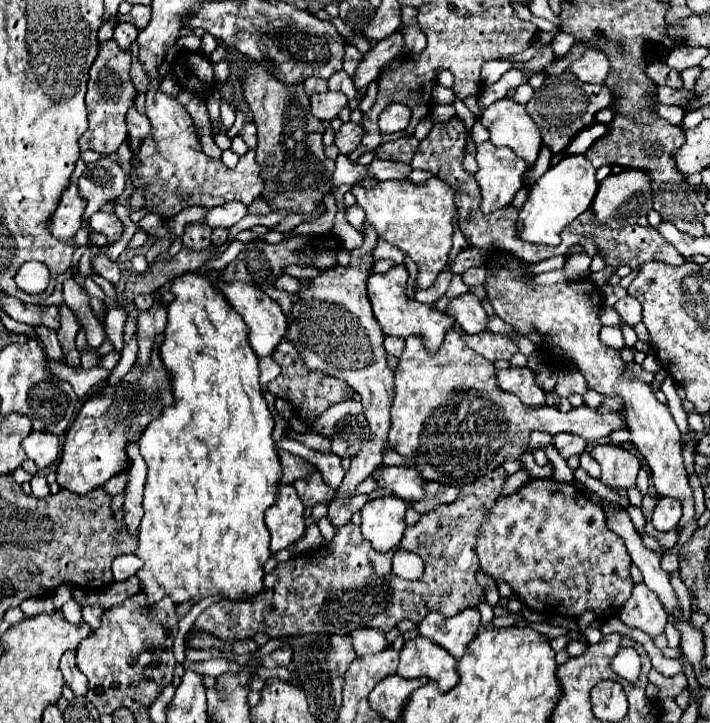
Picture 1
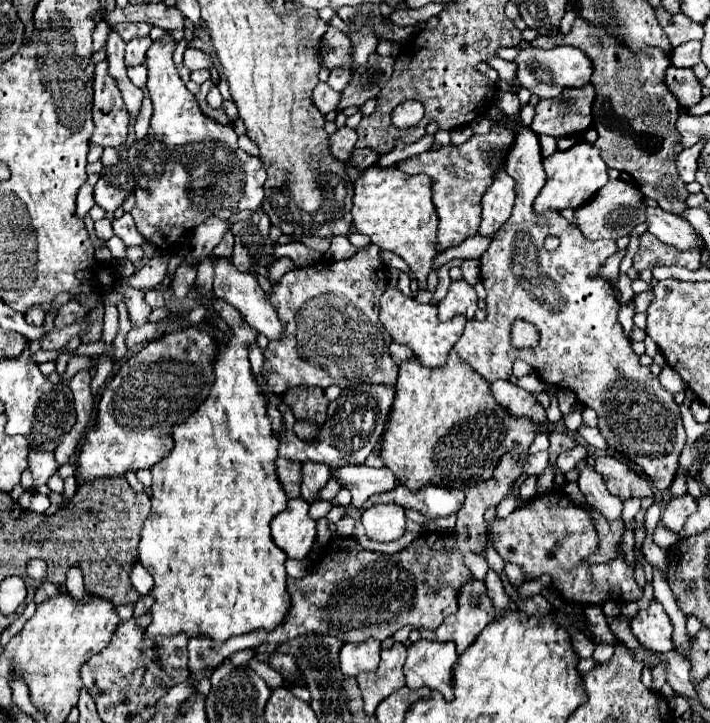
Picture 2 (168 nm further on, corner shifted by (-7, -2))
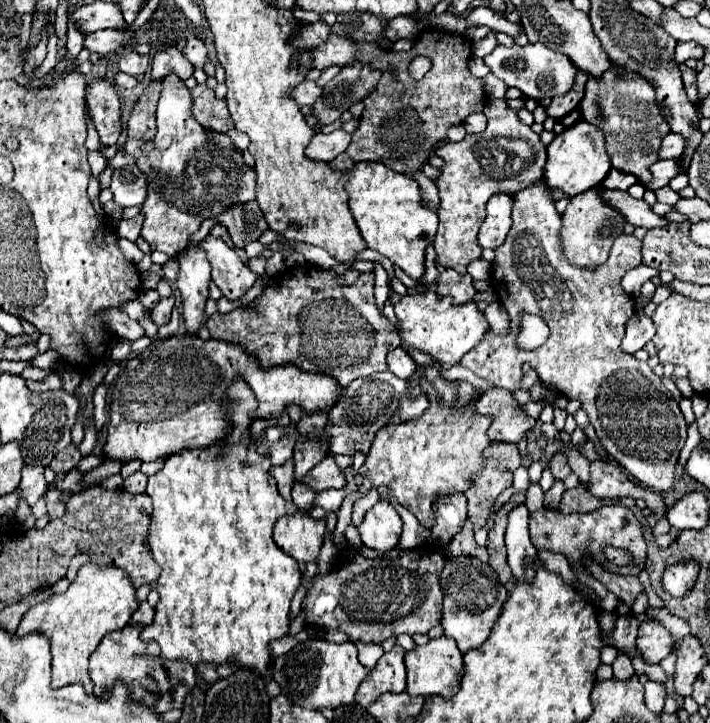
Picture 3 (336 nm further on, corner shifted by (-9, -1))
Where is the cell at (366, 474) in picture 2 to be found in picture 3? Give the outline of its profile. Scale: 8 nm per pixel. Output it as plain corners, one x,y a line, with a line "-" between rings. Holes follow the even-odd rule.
327,456
301,482
305,486
313,488
315,492
321,492
327,488
343,488
345,486
345,472
339,470
339,466
335,464
335,460
331,456

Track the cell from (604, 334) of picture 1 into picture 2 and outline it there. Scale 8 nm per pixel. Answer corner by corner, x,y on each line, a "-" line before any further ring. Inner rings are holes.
631,300
628,304
623,304
620,306
618,312
619,322
622,324
624,333
629,339
629,334
634,326
633,317
635,315
635,305
633,300

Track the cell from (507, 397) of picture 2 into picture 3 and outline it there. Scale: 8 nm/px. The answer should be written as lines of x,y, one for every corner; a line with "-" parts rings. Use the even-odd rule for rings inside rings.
493,388
481,394
481,398
477,400
475,412
479,416
493,418
487,432
491,442
519,444
519,440
537,424
533,418
523,414
521,406
511,396
511,392
503,388

